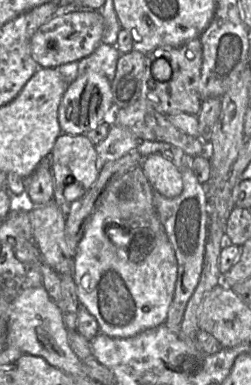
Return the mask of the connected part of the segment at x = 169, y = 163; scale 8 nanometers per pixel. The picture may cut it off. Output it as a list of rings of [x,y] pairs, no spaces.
[[[160,153],[144,157],[141,165],[153,190],[167,198],[174,198],[183,190],[183,180],[180,170],[171,159]]]

